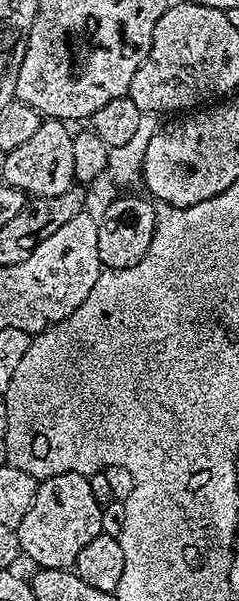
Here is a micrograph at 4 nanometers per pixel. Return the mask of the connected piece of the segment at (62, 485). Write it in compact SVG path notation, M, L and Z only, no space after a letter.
M68 470L50 476L40 483L33 506L29 506L29 514L21 518L21 526L17 529L23 556L39 568L74 569L81 549L93 542L93 538L103 535L102 509L103 505L93 498L90 479L82 471Z

